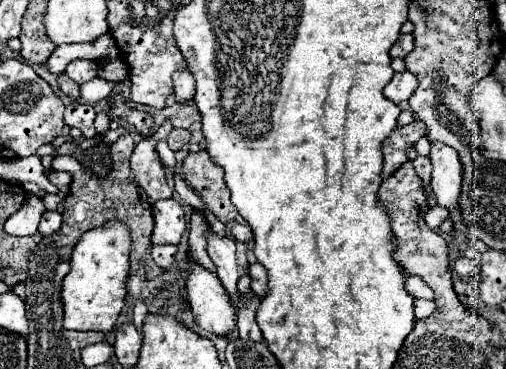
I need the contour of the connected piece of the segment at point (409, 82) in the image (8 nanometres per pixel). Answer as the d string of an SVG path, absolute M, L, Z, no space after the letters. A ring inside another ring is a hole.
M410 71L394 73L392 81L384 87L384 97L394 101L394 103L408 101L410 95L416 91L416 85L418 85L418 77L412 75Z

